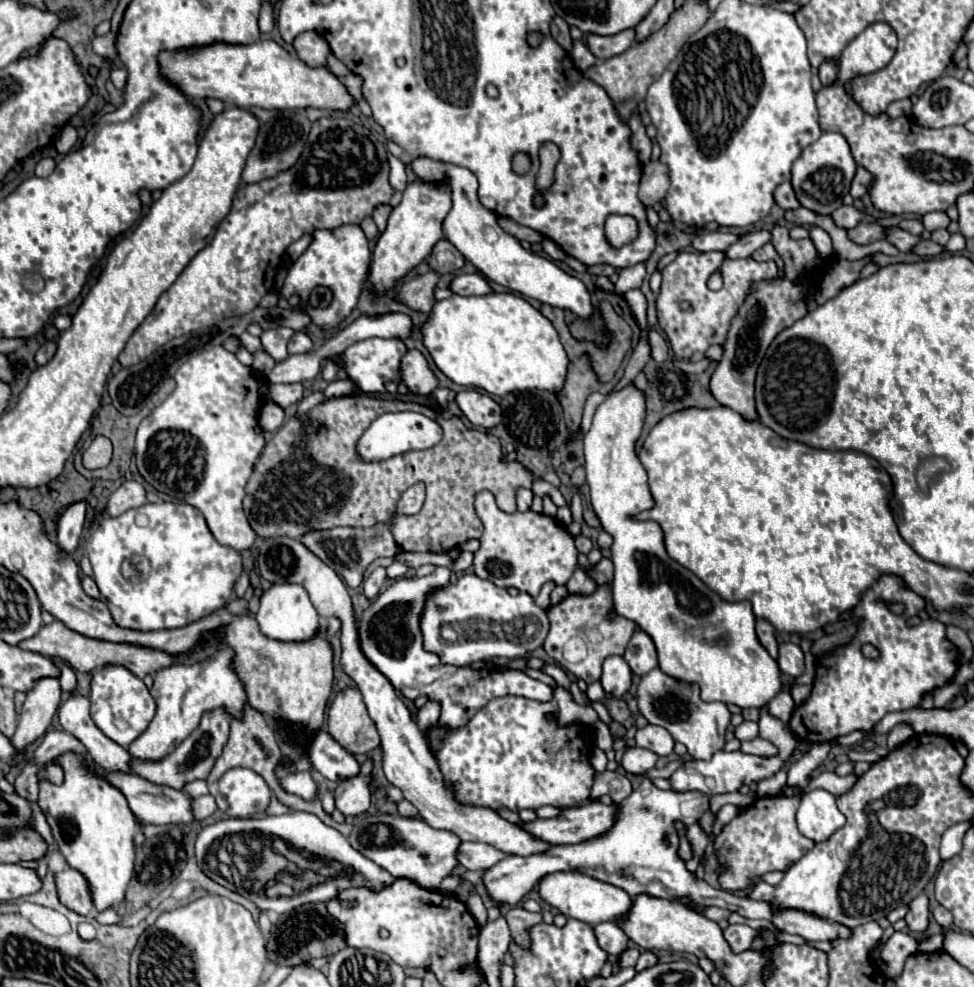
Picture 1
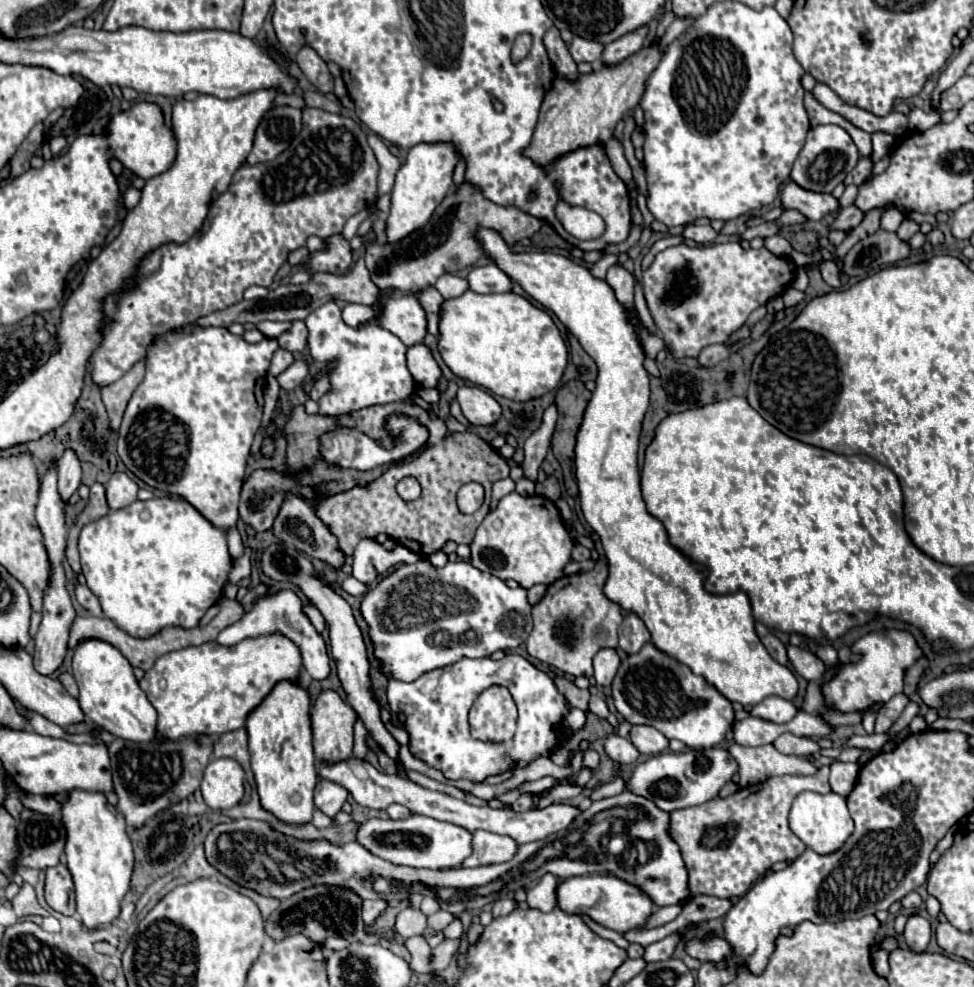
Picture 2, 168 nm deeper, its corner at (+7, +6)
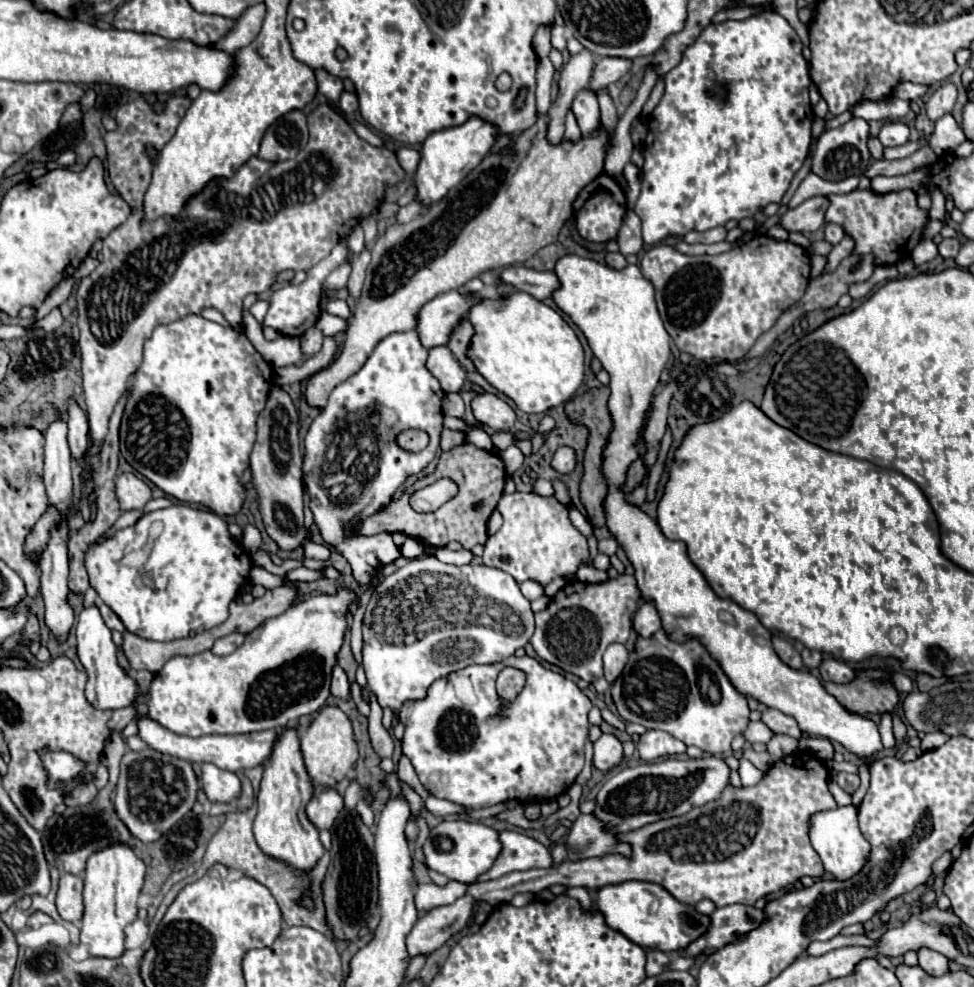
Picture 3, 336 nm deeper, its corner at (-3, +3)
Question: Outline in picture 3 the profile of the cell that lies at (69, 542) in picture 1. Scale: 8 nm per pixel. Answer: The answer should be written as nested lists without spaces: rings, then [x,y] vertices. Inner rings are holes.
[[[74,397],[68,399],[68,443],[72,457],[80,463],[88,445],[88,417]]]

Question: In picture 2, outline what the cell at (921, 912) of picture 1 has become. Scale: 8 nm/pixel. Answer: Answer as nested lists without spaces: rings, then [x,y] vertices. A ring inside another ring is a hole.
[[[918,914],[908,916],[906,928],[904,928],[904,940],[912,950],[916,950],[916,952],[926,950],[930,936],[932,936],[932,928],[930,928],[930,922],[926,918],[922,918]]]

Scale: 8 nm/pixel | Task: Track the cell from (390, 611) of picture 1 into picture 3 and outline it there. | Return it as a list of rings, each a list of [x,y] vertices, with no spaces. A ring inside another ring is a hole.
[[[512,655],[502,663],[472,665],[452,673],[450,677],[438,679],[428,689],[426,699],[404,703],[400,709],[400,721],[406,727],[402,753],[412,761],[420,783],[430,795],[448,799],[466,809],[484,809],[512,799],[520,803],[552,801],[570,789],[584,767],[590,709],[590,699],[576,687],[574,681],[542,667],[528,655]],[[504,667],[518,667],[528,677],[522,693],[518,693],[518,697],[510,703],[504,703],[496,693],[496,675]]]

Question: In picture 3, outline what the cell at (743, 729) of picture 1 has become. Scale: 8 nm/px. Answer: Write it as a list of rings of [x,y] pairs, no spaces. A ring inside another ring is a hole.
[[[750,721],[748,727],[746,727],[744,737],[746,737],[746,741],[750,741],[750,743],[768,743],[768,741],[774,737],[774,733],[772,733],[762,721],[756,721],[756,723]]]

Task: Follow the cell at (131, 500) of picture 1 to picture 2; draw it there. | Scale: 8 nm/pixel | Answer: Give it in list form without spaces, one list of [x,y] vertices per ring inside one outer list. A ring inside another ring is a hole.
[[[124,472],[112,474],[112,478],[106,484],[106,500],[110,510],[118,510],[132,504],[136,500],[136,494],[138,494],[136,482],[132,482]]]

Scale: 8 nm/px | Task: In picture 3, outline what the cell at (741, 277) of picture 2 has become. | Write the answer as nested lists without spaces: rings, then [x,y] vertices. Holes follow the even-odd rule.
[[[754,235],[750,241],[732,247],[720,255],[682,255],[670,245],[658,245],[644,253],[640,261],[642,275],[656,287],[658,311],[668,335],[680,351],[694,355],[698,361],[738,359],[754,341],[768,331],[778,317],[796,303],[810,281],[810,255],[800,245],[790,241],[776,241],[768,235]]]

